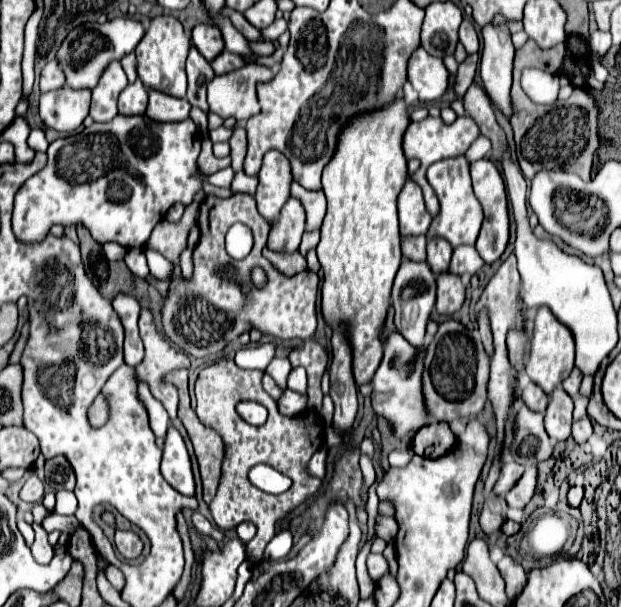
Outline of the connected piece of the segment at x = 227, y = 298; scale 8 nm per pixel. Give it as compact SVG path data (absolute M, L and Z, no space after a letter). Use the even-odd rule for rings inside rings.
M233 194L231 198L217 198L207 196L201 208L211 208L209 214L199 218L201 240L193 252L195 272L185 286L185 280L171 278L173 264L161 256L157 250L147 250L147 262L151 276L157 280L171 280L169 296L163 306L163 332L187 354L195 358L205 358L209 352L221 352L223 346L235 340L241 332L259 328L263 334L271 334L281 340L301 338L305 346L299 350L301 358L291 358L293 366L303 366L307 370L307 409L319 412L322 407L323 393L321 390L321 376L329 366L329 354L323 346L313 342L313 332L317 326L317 288L319 276L311 270L303 270L295 276L281 274L267 258L263 258L261 250L267 242L269 224L259 216L255 198L251 194ZM243 222L253 230L255 246L251 254L243 260L235 260L225 250L225 234L235 224ZM253 266L263 266L269 282L263 290L253 288L249 272Z

